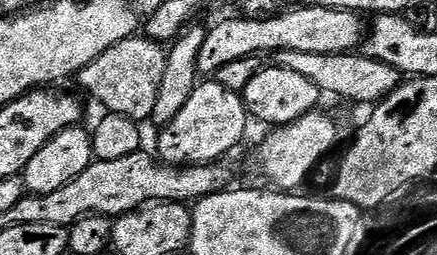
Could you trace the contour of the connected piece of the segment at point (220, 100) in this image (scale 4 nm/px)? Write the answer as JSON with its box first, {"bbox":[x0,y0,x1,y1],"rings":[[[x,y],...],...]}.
{"bbox":[158,80,249,167],"rings":[[[214,80],[200,81],[195,87],[193,96],[189,96],[185,108],[181,108],[181,112],[168,126],[164,126],[158,131],[158,157],[166,162],[168,166],[178,167],[226,159],[226,154],[246,136],[247,122],[249,123],[247,106],[240,95],[229,92],[229,88],[221,88],[221,84],[217,84]]]}

